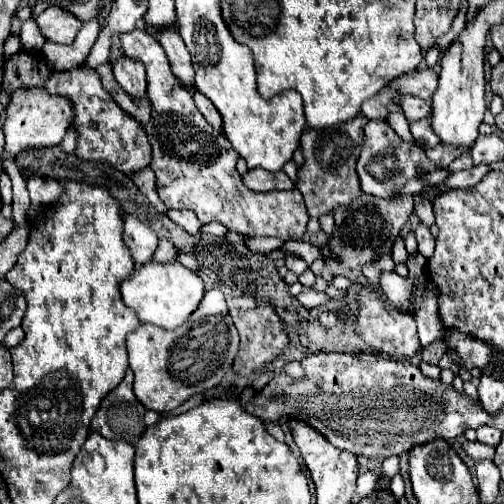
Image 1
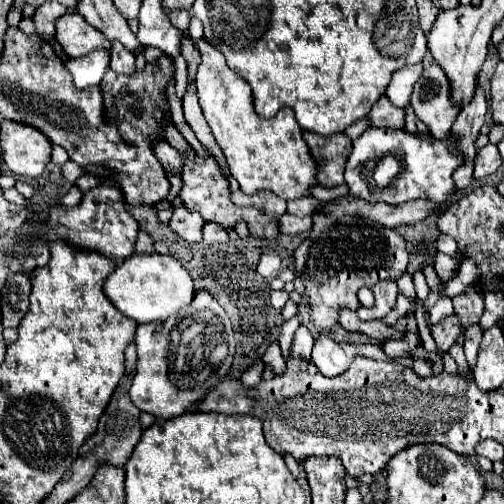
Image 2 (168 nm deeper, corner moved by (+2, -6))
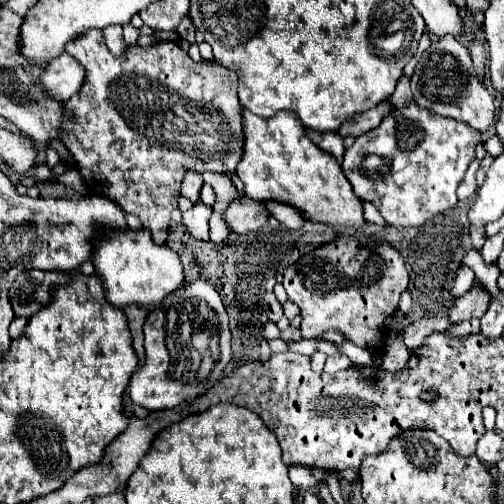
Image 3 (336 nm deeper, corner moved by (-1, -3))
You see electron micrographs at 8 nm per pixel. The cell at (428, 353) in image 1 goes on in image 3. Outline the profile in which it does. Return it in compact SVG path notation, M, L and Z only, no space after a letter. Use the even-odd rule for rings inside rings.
M473 285L463 297L455 301L453 307L450 307L449 319L455 325L472 318L480 319L487 311L489 301L491 301L491 295L483 287Z

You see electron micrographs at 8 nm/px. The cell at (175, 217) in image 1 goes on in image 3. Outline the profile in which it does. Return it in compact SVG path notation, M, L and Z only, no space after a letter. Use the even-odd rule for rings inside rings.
M195 203L189 211L183 213L183 223L187 231L199 239L199 241L209 241L209 217L213 209L205 203Z

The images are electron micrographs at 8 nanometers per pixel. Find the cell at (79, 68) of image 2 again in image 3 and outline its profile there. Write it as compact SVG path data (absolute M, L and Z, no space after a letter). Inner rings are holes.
M63 53L59 59L55 59L55 63L49 63L43 69L39 83L49 99L67 101L83 85L83 67L79 67L75 59Z

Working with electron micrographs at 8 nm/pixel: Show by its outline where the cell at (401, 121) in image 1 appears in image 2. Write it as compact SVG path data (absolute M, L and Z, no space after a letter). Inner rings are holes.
M423 64L405 66L396 71L387 87L386 96L392 100L394 106L404 106L413 92L415 82L421 76Z

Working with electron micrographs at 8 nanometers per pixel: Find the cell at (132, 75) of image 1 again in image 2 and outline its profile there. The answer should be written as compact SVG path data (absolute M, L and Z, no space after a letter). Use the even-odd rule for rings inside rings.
M112 42L110 68L116 74L126 74L126 76L132 76L136 72L134 70L134 56L124 46L120 46L120 42Z

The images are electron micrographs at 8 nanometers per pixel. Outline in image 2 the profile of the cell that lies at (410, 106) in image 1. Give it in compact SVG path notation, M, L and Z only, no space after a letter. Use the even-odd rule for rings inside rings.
M382 96L372 106L368 116L372 120L372 126L378 126L378 128L404 128L406 110L404 108L396 108L386 96Z

